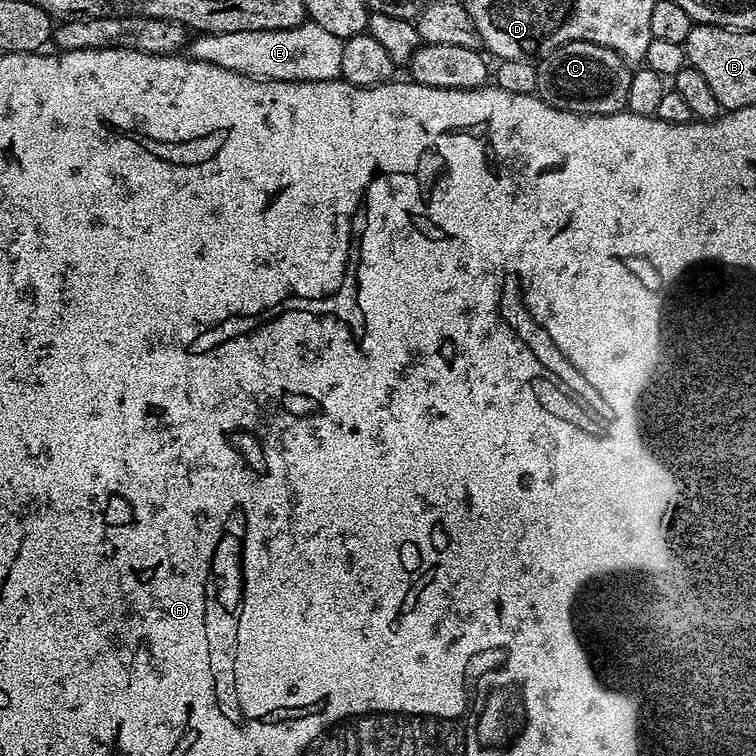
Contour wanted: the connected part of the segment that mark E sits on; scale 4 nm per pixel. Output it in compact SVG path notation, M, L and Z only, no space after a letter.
M305 22L290 30L242 30L238 34L200 34L191 41L191 59L234 70L253 80L335 80L342 70L343 40Z

